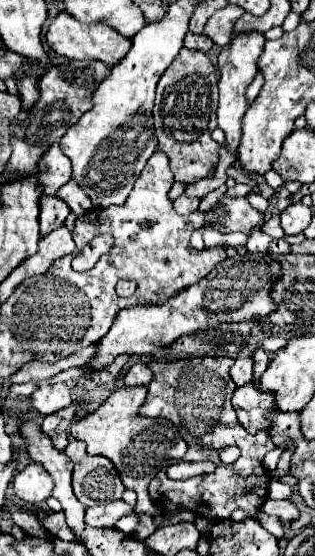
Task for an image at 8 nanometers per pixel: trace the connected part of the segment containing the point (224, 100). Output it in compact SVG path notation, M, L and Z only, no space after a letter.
M240 33L240 35L234 35L232 41L218 55L218 71L220 71L218 127L226 133L226 143L230 145L230 149L236 149L240 143L240 135L242 135L240 119L248 109L244 93L246 93L246 87L252 83L252 79L258 73L258 59L260 59L260 53L264 53L264 43L266 43L266 39L262 33Z

